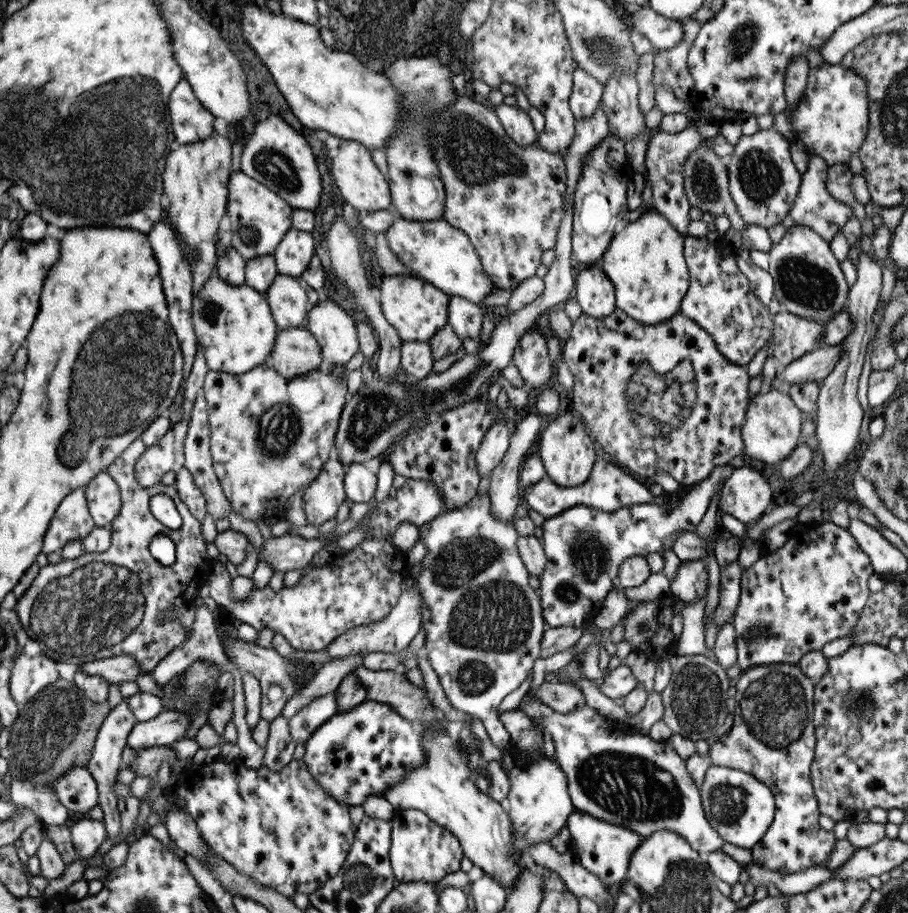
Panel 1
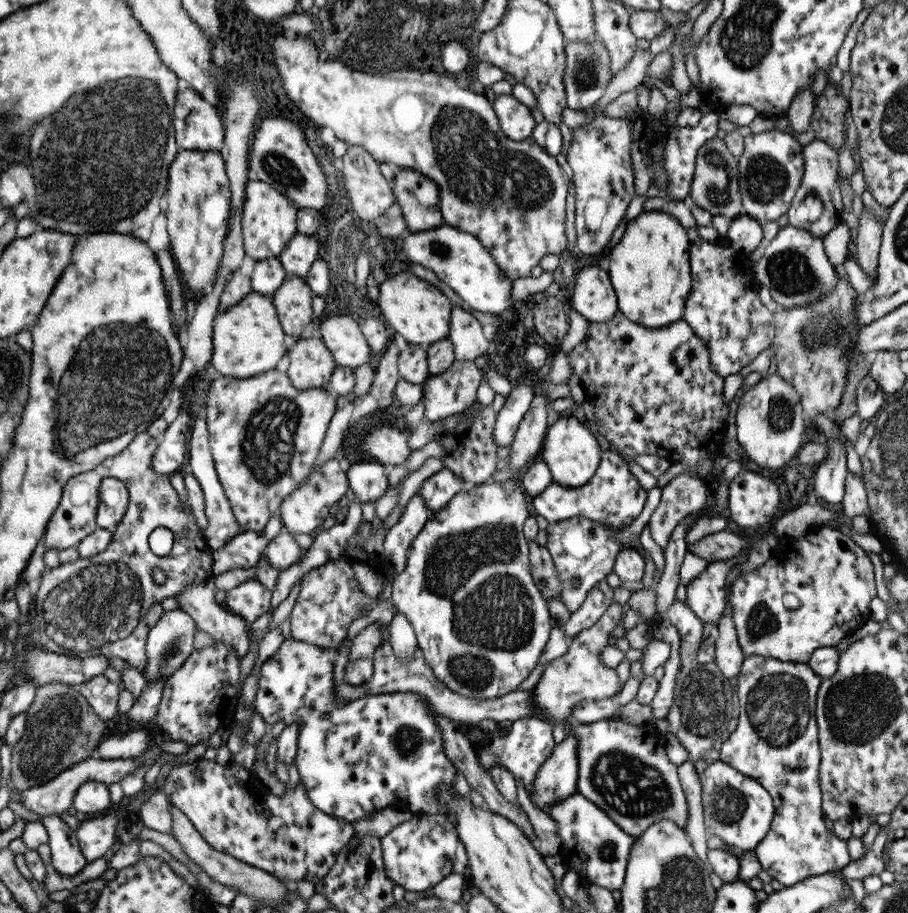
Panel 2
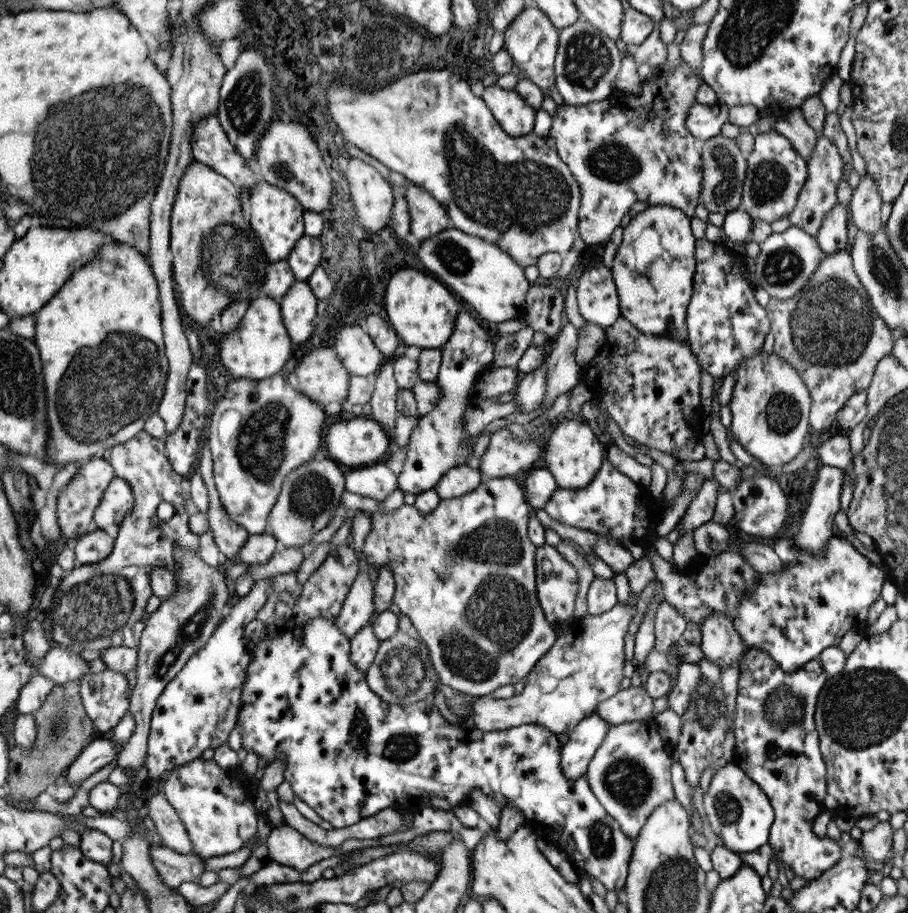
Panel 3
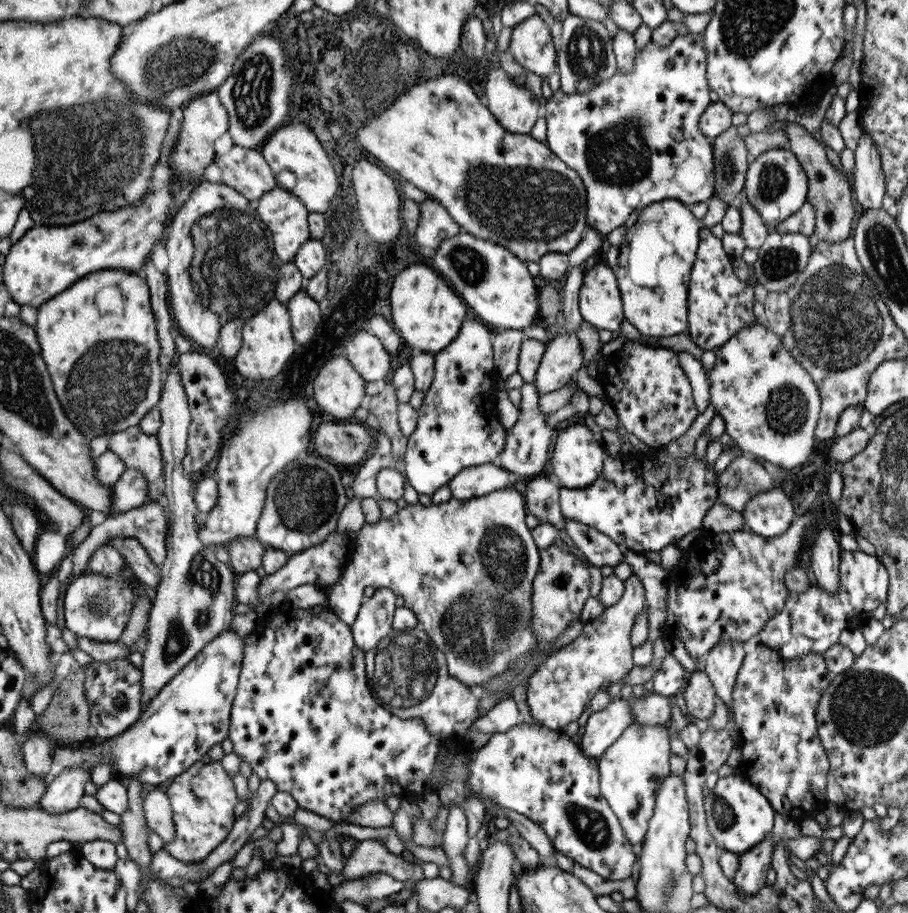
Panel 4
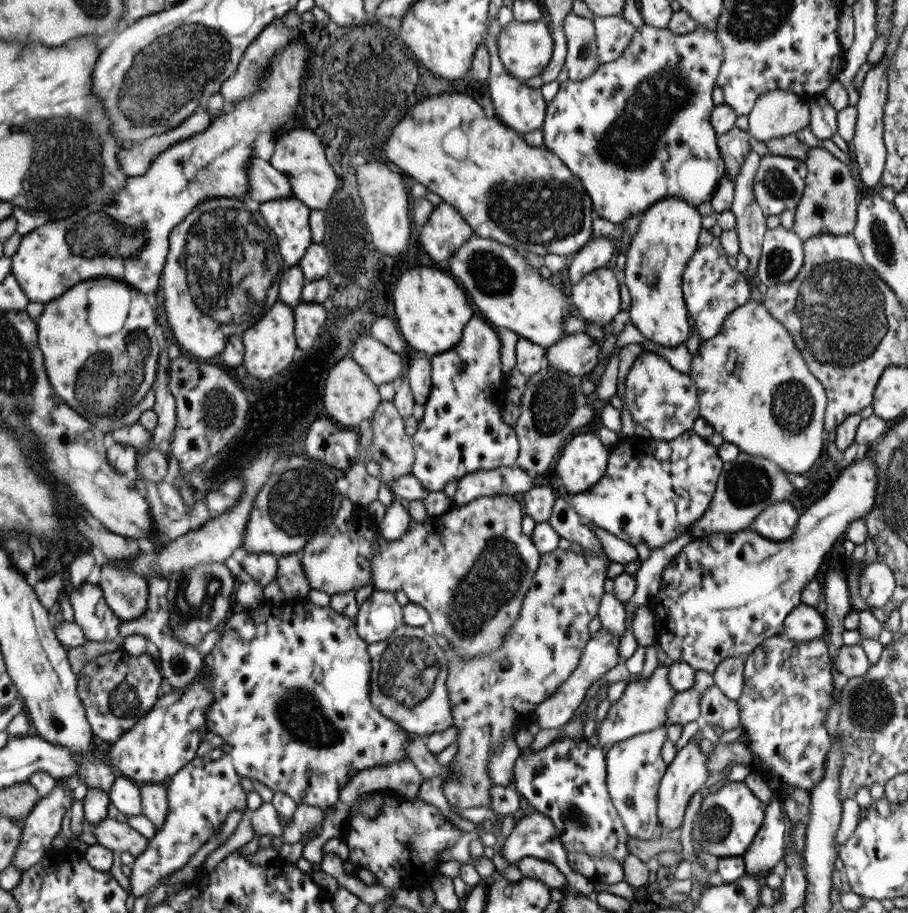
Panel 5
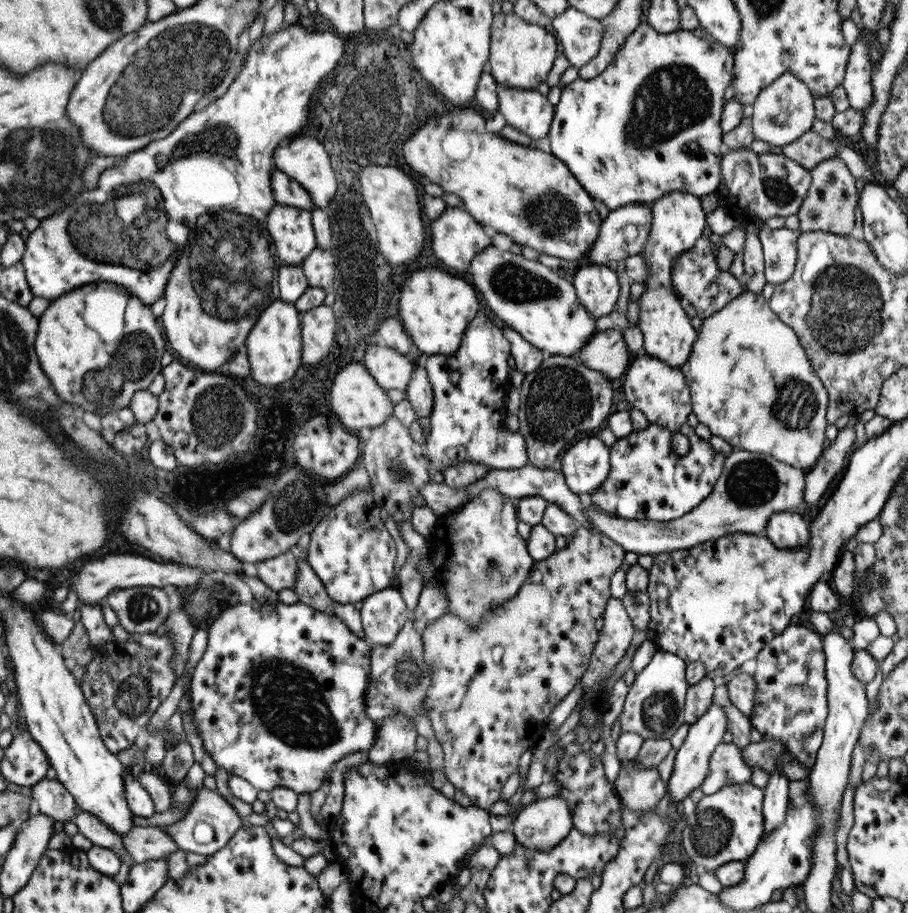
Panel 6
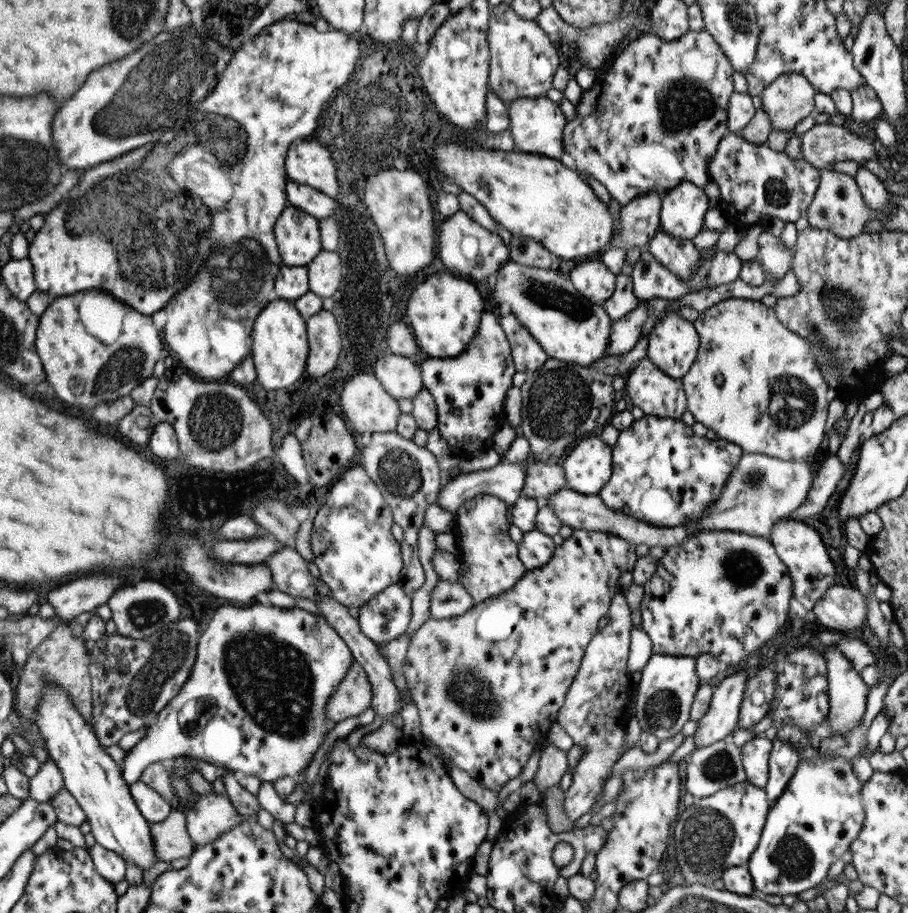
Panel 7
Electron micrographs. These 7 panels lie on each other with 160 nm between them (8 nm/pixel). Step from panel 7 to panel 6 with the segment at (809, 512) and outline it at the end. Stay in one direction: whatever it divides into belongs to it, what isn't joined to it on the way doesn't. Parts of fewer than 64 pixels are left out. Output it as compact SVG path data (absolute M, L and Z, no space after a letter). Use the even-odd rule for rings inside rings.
M850 416L847 424L837 431L833 441L827 442L816 463L804 474L804 502L813 506L827 490L833 476L845 466L845 457L854 449L853 427L858 417Z

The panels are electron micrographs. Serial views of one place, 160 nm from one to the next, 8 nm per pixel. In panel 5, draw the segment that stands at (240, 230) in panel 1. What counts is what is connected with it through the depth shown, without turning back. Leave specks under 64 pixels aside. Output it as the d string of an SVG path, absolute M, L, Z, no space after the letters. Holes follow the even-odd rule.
M291 197L276 198L260 203L257 216L265 221L276 240L277 255L282 259L284 268L296 265L312 243L308 227L309 209L300 200Z

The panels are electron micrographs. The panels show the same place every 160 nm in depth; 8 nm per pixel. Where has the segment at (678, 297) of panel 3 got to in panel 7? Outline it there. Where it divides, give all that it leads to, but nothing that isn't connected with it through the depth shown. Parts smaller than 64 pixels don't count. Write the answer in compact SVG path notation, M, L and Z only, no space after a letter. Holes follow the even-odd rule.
M683 181L662 195L658 220L660 228L673 238L691 241L703 228L708 208L702 188ZM661 315L645 338L645 356L667 376L679 379L689 370L698 351L692 322L677 315Z

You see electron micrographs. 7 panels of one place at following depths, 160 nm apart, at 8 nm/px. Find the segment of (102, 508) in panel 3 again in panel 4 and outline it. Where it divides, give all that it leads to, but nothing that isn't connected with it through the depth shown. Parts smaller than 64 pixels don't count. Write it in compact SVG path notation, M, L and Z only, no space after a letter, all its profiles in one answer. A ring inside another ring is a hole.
M126 468L110 488L111 514L127 513L146 502L146 484L136 468Z

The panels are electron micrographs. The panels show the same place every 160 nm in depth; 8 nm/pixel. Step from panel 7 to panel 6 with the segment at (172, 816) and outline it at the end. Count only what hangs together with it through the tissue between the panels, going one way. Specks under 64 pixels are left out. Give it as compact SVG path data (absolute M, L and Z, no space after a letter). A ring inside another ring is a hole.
M134 826L121 840L125 852L135 863L168 858L178 849L164 827L158 826Z

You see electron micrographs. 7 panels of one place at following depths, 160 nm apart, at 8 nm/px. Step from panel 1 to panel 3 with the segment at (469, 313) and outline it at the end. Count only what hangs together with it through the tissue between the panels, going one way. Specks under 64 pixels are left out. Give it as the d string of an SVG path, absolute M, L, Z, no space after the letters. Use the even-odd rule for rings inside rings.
M459 312L455 315L453 330L449 335L449 338L445 341L445 344L440 346L441 360L438 368L438 375L436 376L435 383L440 386L440 399L435 403L435 407L431 409L427 414L420 415L419 422L415 425L415 428L411 431L407 445L407 455L402 465L402 469L397 479L397 487L399 487L403 493L409 492L409 494L419 494L428 490L431 490L436 486L440 476L449 470L450 468L459 465L462 458L465 458L467 454L471 452L471 448L467 445L461 445L461 440L465 438L471 438L462 428L462 412L465 409L469 409L474 401L468 396L468 392L473 386L473 382L485 370L489 370L493 362L494 344L491 343L491 339L487 332L481 327L481 324L475 322L477 320L473 316L473 312Z

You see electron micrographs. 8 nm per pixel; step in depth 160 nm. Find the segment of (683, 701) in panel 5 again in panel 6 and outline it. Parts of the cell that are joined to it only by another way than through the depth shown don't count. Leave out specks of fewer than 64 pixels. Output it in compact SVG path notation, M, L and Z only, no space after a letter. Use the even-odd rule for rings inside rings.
M703 677L699 682L687 687L684 694L683 720L687 725L693 724L707 712L712 704L712 694L716 681Z

